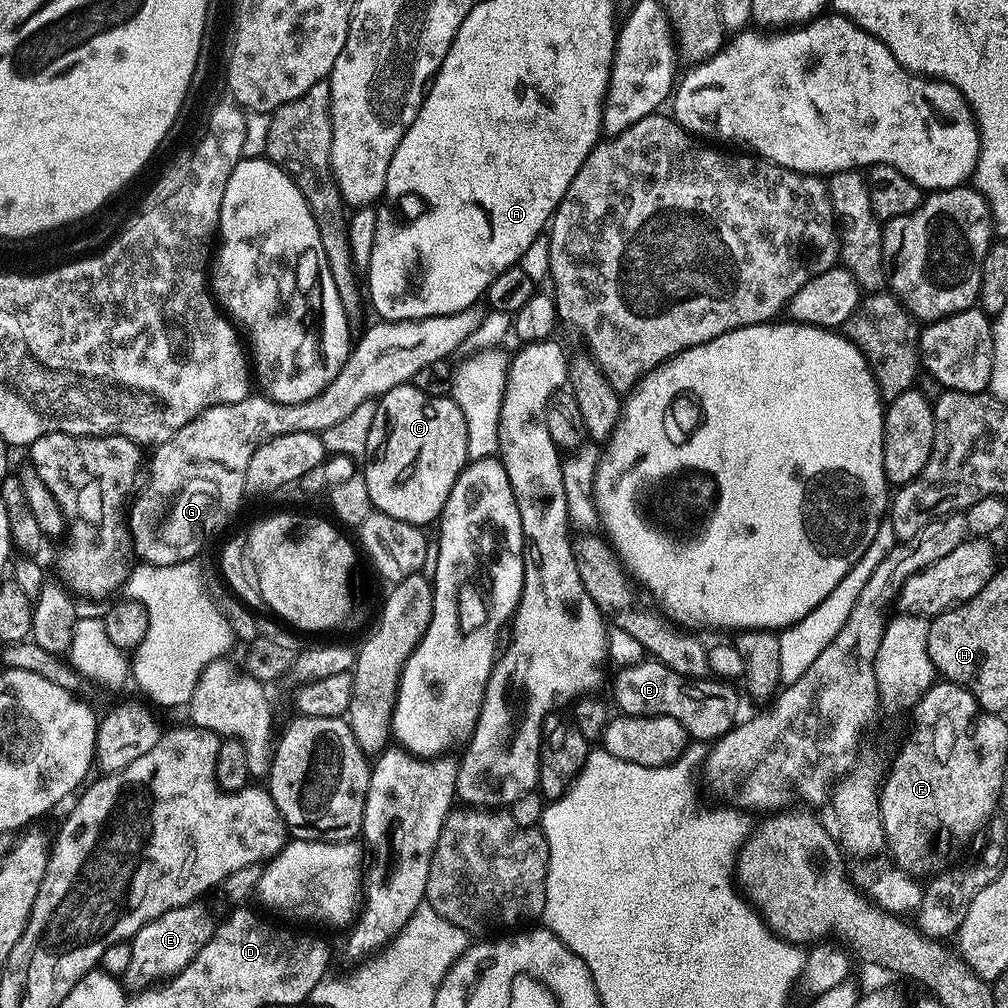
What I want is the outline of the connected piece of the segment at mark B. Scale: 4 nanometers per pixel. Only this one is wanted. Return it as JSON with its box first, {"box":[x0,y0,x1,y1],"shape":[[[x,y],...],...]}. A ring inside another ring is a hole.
{"box":[612,658,737,742],"shape":[[[651,658],[629,663],[617,672],[612,680],[612,700],[623,715],[674,718],[696,742],[715,742],[737,723],[736,692],[728,685],[731,683],[716,678],[688,680]]]}

